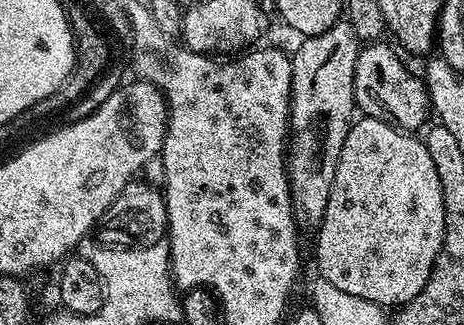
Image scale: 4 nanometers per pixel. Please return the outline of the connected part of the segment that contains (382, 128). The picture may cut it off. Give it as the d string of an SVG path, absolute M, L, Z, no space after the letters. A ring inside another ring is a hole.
M361 116L353 120L346 135L346 143L338 155L338 163L334 171L334 179L330 187L330 195L326 203L324 218L321 219L316 233L316 265L319 276L324 277L339 291L349 295L356 295L359 299L372 301L381 307L396 305L403 307L407 301L413 301L414 298L426 287L426 283L432 274L432 266L436 263L436 256L440 253L440 248L444 246L444 222L446 220L446 191L438 179L438 167L434 167L434 159L430 159L430 151L419 136L403 129L397 129L395 125L388 125L385 121L379 121L373 117Z

